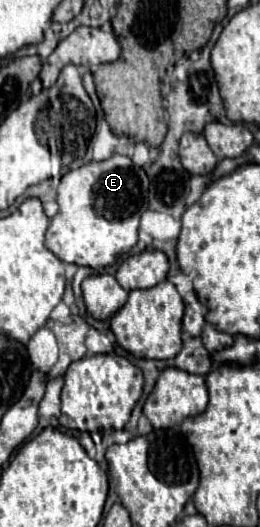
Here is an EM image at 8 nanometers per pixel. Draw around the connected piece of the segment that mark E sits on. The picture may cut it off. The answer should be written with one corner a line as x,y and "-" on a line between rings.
115,154
105,162
91,162
61,178
57,190
59,212
49,222
45,246
61,260
93,270
111,266
137,244
141,212
147,210
149,178
127,156

